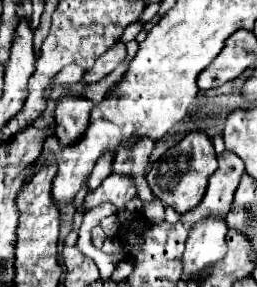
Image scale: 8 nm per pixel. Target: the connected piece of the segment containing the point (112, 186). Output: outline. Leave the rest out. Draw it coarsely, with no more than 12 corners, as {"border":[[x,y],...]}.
{"border":[[109,175],[85,197],[85,209],[113,203],[125,215],[137,195],[125,175]]}

